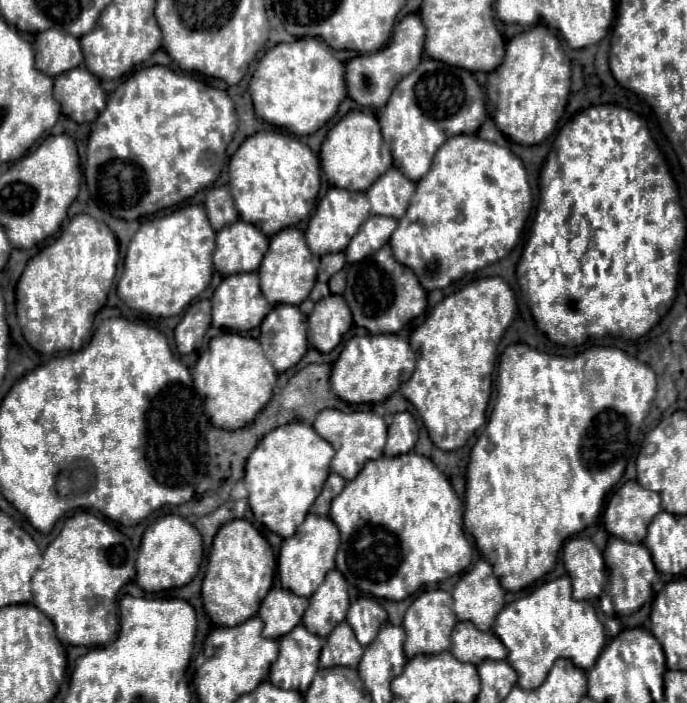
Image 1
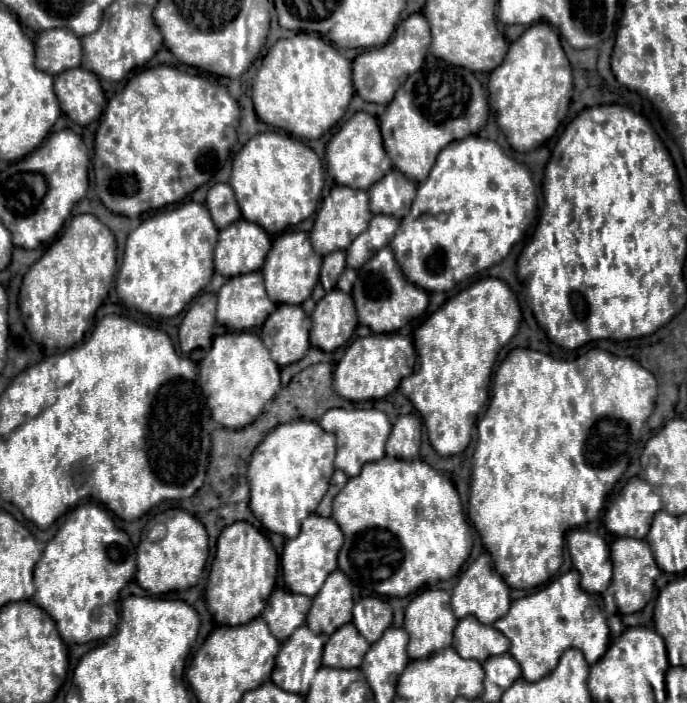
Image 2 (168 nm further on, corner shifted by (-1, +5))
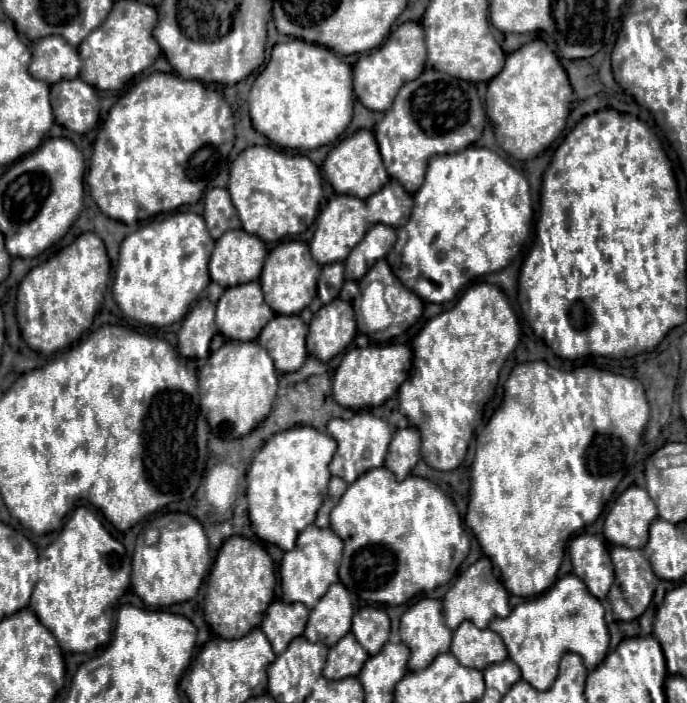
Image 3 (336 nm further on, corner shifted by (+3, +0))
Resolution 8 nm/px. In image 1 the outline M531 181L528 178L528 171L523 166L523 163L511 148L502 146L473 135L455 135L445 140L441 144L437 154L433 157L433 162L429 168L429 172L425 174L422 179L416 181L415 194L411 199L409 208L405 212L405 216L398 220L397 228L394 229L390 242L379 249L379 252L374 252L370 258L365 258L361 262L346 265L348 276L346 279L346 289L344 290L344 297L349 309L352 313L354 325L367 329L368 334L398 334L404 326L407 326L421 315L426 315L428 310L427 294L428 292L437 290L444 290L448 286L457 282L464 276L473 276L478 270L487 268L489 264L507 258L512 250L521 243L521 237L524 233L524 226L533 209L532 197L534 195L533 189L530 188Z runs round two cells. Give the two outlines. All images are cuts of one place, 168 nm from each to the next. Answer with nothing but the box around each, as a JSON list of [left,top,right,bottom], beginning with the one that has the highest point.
[[390,135,533,292],[342,244,429,334]]

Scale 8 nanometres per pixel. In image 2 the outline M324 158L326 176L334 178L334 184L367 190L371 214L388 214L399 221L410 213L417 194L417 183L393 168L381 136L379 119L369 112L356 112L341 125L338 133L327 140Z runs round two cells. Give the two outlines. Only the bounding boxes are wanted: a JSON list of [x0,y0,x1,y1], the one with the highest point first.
[[324,112,393,190],[368,168,417,221]]

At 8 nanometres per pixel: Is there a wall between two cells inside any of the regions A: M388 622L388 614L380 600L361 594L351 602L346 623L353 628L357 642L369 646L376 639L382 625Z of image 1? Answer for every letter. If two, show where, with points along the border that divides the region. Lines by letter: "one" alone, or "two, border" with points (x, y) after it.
A: one

